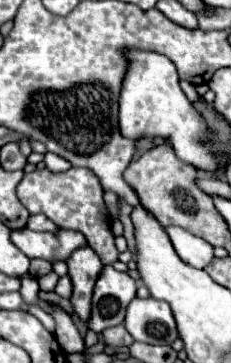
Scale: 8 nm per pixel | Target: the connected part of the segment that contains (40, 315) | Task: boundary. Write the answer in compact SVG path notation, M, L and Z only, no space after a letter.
M28 306L28 312L32 314L32 316L36 316L42 324L44 324L44 328L46 330L50 330L50 332L54 332L54 328L56 328L56 324L54 324L54 320L42 310L42 308L38 308L38 306Z

